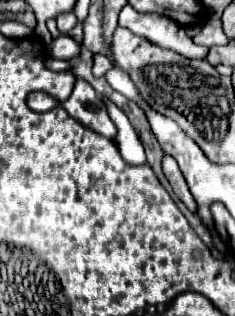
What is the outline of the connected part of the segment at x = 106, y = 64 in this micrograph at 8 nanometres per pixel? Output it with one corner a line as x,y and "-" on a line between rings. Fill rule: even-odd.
96,53
94,55
94,77
102,77
110,67
114,67
114,63
106,57
106,55
102,55
102,53

